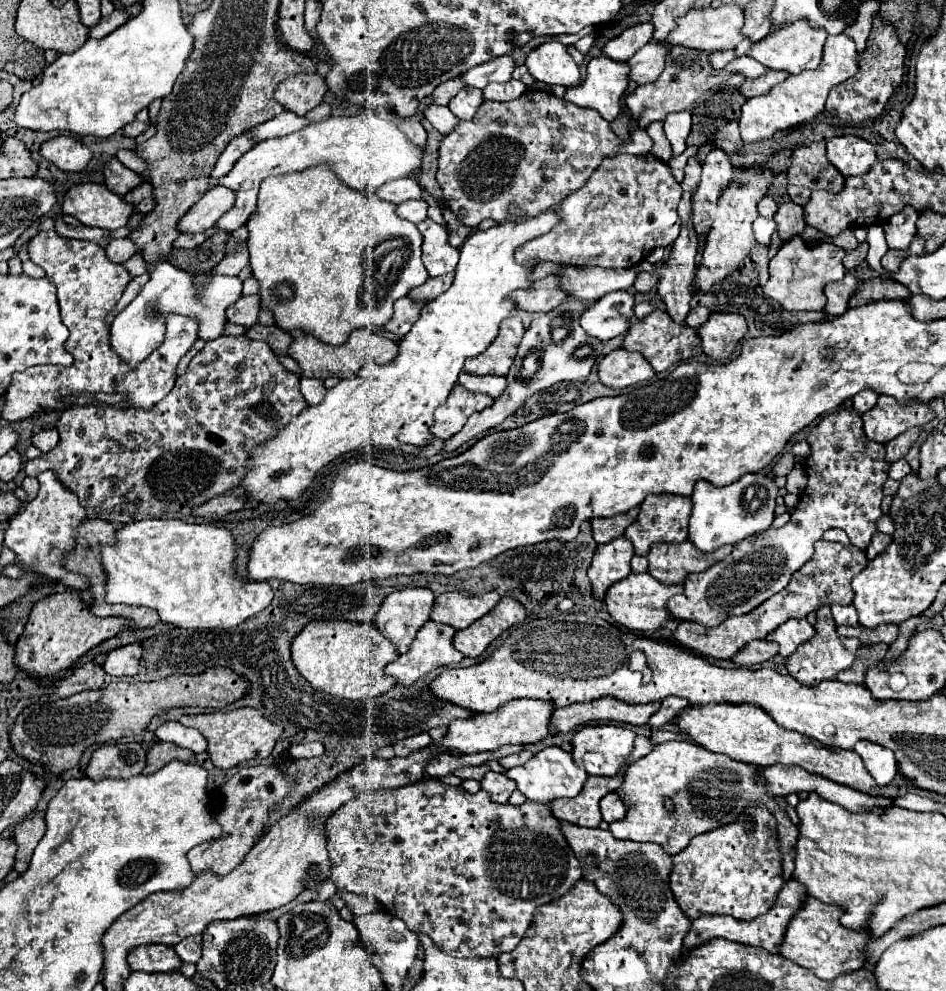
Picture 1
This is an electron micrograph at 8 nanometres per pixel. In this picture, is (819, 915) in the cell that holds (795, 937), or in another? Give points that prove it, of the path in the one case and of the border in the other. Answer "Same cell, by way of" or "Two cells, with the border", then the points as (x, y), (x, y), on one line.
Same cell, by way of (806, 928)

